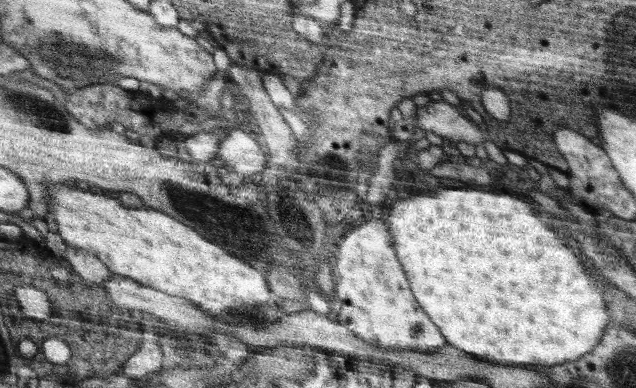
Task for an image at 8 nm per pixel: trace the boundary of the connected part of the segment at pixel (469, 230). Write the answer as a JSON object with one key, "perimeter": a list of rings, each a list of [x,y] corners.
{"perimeter":[[[469,187],[467,189],[443,188],[425,193],[425,195],[395,197],[384,210],[384,217],[394,243],[397,259],[401,265],[405,265],[404,272],[409,273],[411,293],[417,301],[421,301],[421,309],[425,309],[429,319],[441,329],[441,333],[445,333],[445,339],[449,341],[448,345],[473,354],[479,359],[491,360],[496,364],[553,366],[577,360],[581,355],[591,353],[601,343],[603,332],[611,319],[600,289],[597,289],[594,280],[591,283],[591,277],[583,271],[579,259],[573,255],[571,249],[565,247],[565,243],[557,237],[557,233],[545,227],[537,219],[537,215],[531,211],[531,207],[523,203],[521,199],[517,199],[517,196]]]}

